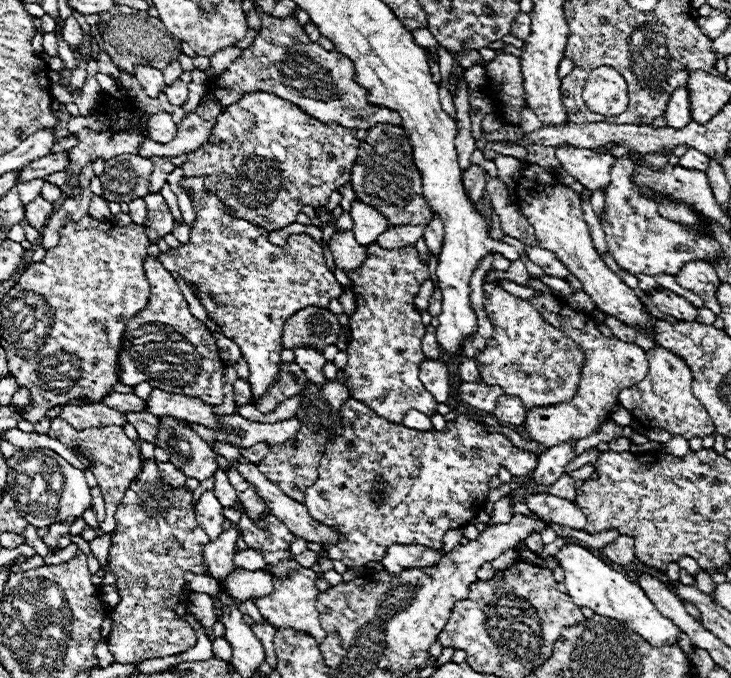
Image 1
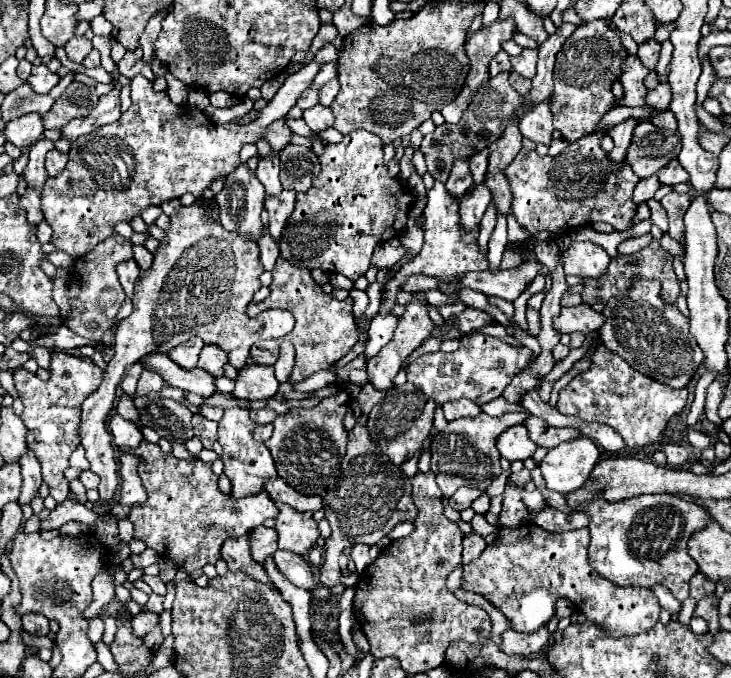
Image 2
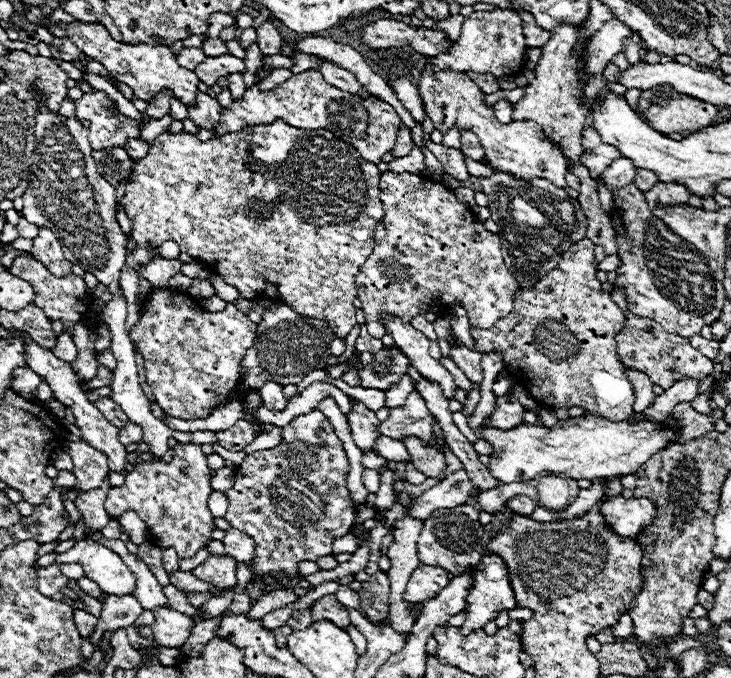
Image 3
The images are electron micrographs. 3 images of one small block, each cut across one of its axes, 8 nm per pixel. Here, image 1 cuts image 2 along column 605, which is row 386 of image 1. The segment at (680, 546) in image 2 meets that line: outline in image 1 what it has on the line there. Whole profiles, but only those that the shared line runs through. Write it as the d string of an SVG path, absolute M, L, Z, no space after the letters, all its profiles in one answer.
M492 282L484 284L484 310L494 324L494 338L488 342L486 350L474 358L478 362L482 382L486 382L490 386L498 384L506 394L518 396L526 408L550 406L550 404L560 404L560 402L572 400L572 396L578 390L580 372L584 366L584 350L574 340L570 340L564 332L560 332L558 328L548 324L540 316L540 312L536 308L532 308L526 300L508 294L506 290L494 286Z

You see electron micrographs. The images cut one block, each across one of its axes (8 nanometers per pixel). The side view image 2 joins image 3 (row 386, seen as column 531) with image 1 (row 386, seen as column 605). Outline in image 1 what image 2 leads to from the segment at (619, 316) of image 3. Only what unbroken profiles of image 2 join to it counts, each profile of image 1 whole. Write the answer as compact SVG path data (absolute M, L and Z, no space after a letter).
M540 292L538 296L528 298L528 302L538 312L542 312L548 324L560 328L560 332L564 332L566 336L572 336L572 340L576 340L576 344L584 348L586 362L584 372L580 374L580 388L576 390L574 400L568 404L554 404L548 408L532 408L524 422L526 434L530 440L536 440L544 446L556 446L568 440L582 440L610 418L612 414L610 410L618 404L618 394L622 392L622 388L636 386L640 380L646 378L648 374L646 354L636 344L602 336L596 322L588 314L572 310L568 304L564 304L550 292Z

